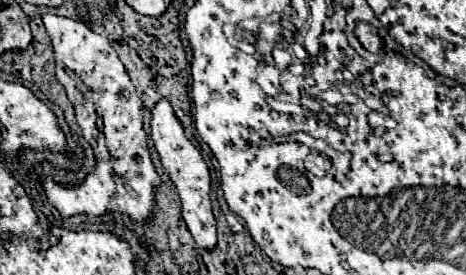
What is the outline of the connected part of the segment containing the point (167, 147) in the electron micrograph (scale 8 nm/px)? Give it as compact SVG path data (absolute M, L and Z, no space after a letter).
M159 100L151 110L151 140L155 144L155 150L159 152L161 164L165 166L171 182L177 186L177 192L181 196L183 204L183 220L193 234L195 242L201 248L215 248L217 244L217 230L215 230L215 216L211 212L211 200L209 200L209 188L211 188L211 176L209 168L201 156L201 152L189 142L189 138L183 132L183 126L179 118L175 116L175 110L169 100Z

